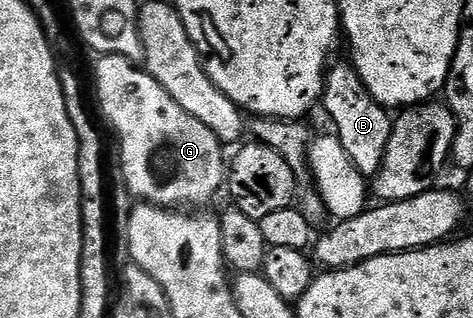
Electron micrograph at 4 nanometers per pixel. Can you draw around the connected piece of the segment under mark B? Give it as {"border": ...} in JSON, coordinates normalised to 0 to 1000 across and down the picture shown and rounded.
{"border":[[[742,198],[708,201],[691,217],[685,242],[681,340],[702,362],[702,390],[710,399],[706,425],[734,472],[755,535],[772,560],[793,557],[803,538],[816,459],[825,447],[831,368],[822,343],[810,340],[782,296],[782,283],[774,283],[765,245]]]}

